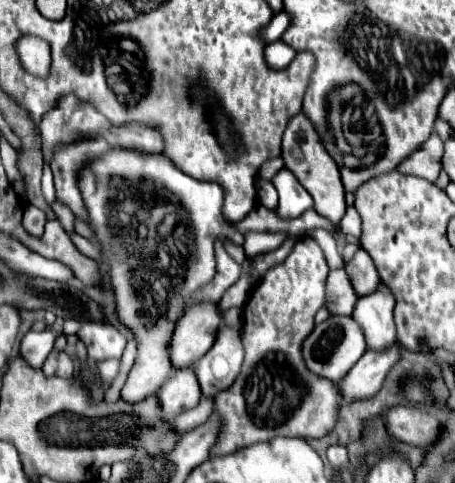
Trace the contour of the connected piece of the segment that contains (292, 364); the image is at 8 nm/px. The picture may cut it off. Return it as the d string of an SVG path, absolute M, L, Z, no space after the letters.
M306 237L294 245L290 255L254 287L244 305L242 371L226 391L212 401L212 413L220 419L220 433L212 457L234 453L250 443L268 441L270 437L324 437L336 423L340 409L338 385L322 379L302 363L300 345L314 329L314 315L324 305L324 283L328 263L320 245Z

